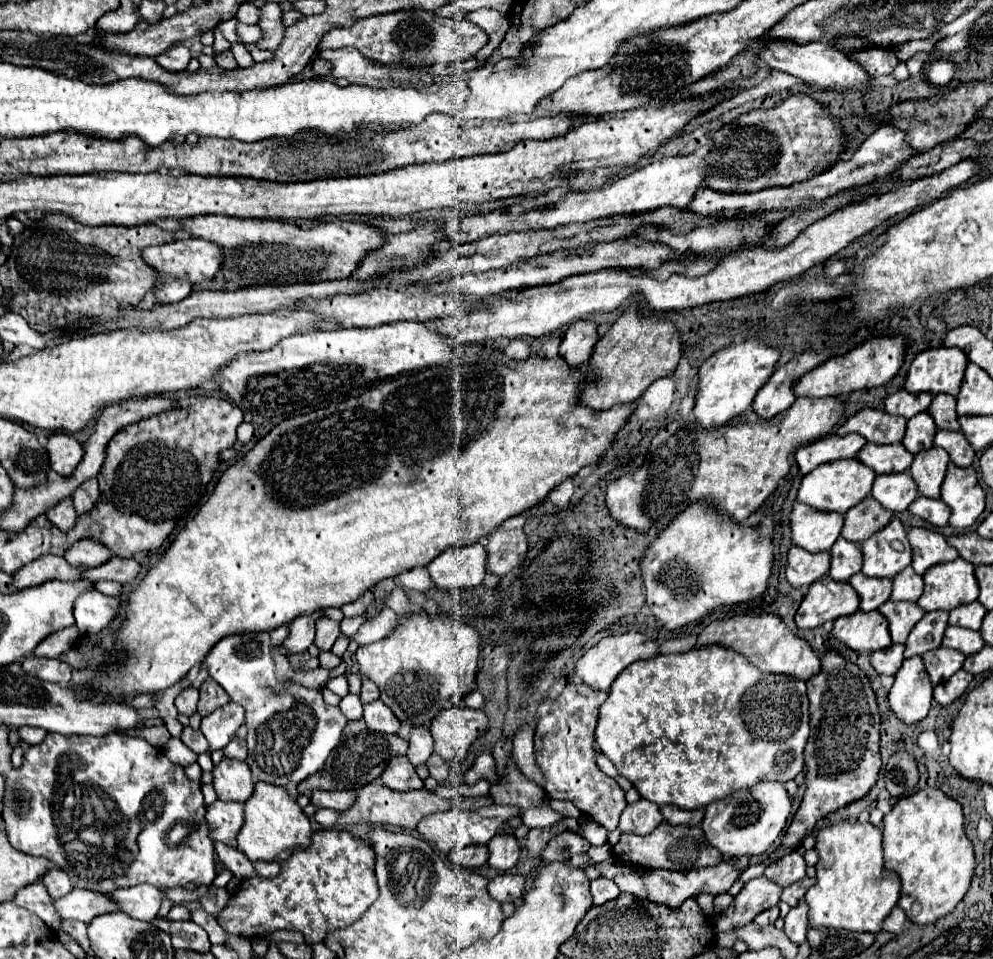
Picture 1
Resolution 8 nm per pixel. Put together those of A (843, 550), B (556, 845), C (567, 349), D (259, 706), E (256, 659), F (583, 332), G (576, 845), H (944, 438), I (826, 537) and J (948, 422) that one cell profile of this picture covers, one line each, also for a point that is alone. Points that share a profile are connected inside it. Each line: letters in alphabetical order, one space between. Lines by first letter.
A
B G
C F
D E
H
I
J

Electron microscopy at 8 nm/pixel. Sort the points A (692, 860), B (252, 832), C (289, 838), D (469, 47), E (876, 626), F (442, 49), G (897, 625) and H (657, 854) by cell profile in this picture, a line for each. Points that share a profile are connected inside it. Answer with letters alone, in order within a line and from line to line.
A H
B C
D F
E
G

